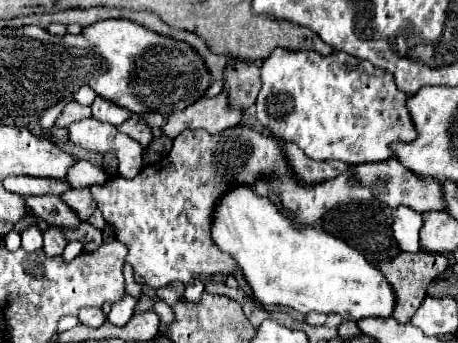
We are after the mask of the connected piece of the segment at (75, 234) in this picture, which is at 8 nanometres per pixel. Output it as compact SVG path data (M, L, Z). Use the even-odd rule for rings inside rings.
M84 221L78 229L62 229L64 233L66 233L66 239L68 241L74 241L74 239L80 239L80 241L84 241L86 245L84 245L84 251L94 251L94 249L98 249L102 243L104 243L104 239L102 239L102 231L100 229L96 229L94 225L90 225L88 221Z

